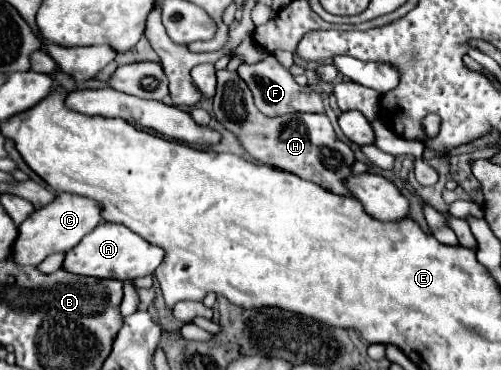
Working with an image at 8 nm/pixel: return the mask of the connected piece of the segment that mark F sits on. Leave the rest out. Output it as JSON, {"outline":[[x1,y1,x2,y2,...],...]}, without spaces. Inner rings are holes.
{"outline":[[267,55,263,61,259,61,255,65,243,63,237,69,237,73,249,85,259,111,267,117,279,117,279,115,287,115,287,113,323,113,325,111,321,95,315,93,311,87,297,85,293,75,273,55]]}

